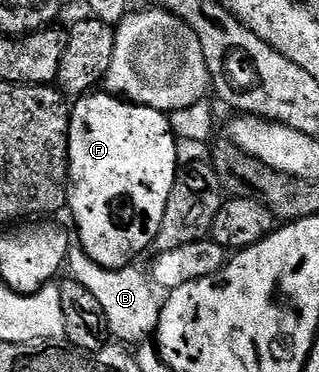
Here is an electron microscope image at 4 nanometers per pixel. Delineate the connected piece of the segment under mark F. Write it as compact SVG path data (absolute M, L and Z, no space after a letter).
M104 90L80 97L72 105L69 114L69 198L67 212L73 215L73 220L77 223L77 236L81 239L78 240L80 248L101 267L109 269L130 267L136 261L133 260L136 256L143 255L148 248L152 249L157 243L159 226L163 226L163 210L167 210L167 198L171 198L171 186L175 186L179 167L177 163L178 137L173 136L173 128L169 125L169 120L170 117L166 113L142 104L131 104L119 96L110 96Z

